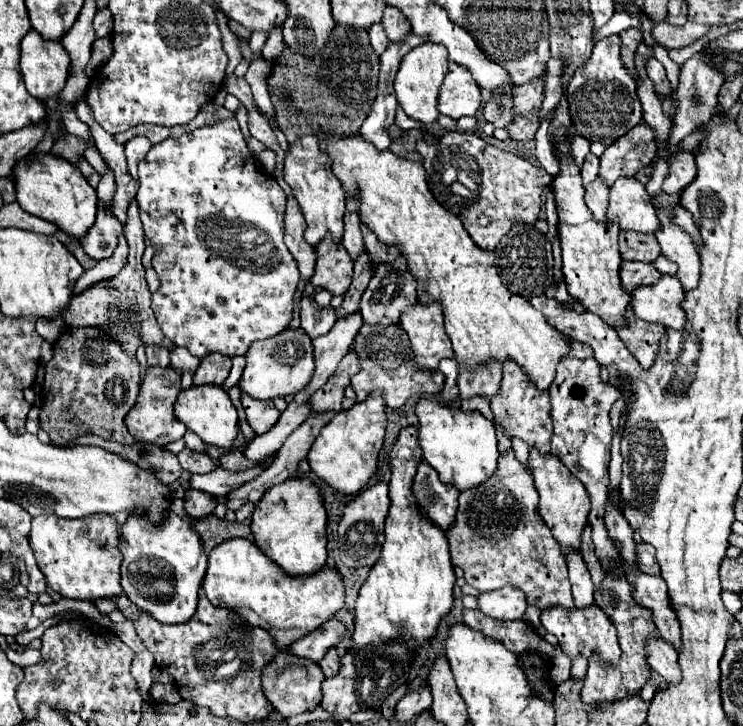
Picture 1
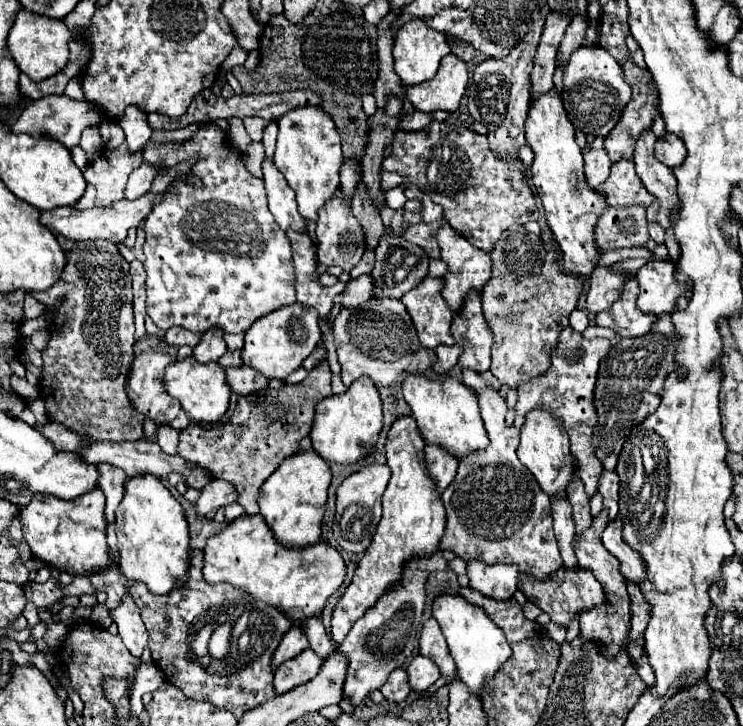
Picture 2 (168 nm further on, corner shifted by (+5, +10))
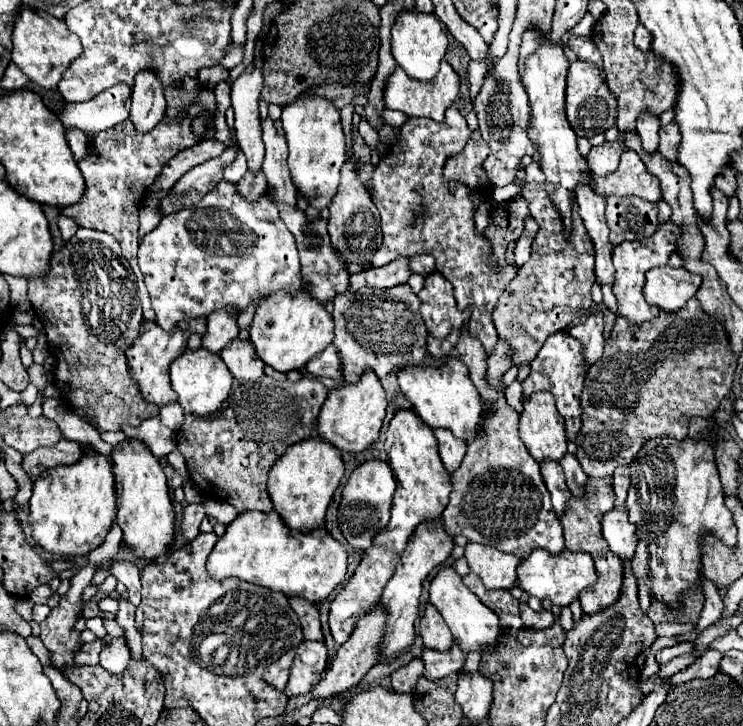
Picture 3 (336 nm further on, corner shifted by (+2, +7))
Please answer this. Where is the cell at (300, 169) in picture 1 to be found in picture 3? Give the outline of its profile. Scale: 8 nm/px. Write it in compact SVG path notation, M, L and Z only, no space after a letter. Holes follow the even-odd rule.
M301 98L283 108L281 124L289 148L289 172L295 188L309 206L323 210L333 200L339 186L339 172L347 160L345 132L339 110L325 98Z

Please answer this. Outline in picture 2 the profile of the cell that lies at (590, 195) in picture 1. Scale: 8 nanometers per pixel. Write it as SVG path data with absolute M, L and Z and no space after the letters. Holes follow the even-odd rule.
M592 147L590 151L584 153L584 171L586 171L586 179L588 179L588 185L592 189L596 189L602 181L606 181L608 173L610 173L610 167L612 167L612 161L606 153L604 147L596 149Z

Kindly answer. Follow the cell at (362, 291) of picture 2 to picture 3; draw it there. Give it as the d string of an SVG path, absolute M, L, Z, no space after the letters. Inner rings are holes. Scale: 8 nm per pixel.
M407 258L401 260L393 260L381 268L371 268L367 272L359 272L359 274L351 274L349 276L349 290L361 290L361 288L393 288L397 284L407 282L411 276L409 266L407 266Z

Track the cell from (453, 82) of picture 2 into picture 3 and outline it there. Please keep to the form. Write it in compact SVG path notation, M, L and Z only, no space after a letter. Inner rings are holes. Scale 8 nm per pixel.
M441 62L441 70L439 74L429 80L429 82L417 82L417 80L411 80L401 68L397 68L391 78L387 80L387 86L385 86L385 106L389 110L399 110L399 112L405 112L409 116L425 116L425 118L433 118L433 120L443 120L443 114L445 110L455 102L455 98L459 96L459 74L451 68L449 62Z

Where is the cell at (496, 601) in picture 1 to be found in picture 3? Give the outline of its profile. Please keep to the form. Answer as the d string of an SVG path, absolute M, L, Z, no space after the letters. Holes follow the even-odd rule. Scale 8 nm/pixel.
M469 542L465 546L465 558L469 562L469 570L481 578L487 590L511 590L517 584L515 570L521 564L517 556Z

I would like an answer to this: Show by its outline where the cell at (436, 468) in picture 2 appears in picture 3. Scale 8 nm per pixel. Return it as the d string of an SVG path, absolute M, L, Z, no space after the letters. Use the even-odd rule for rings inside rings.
M439 428L435 432L435 438L439 442L439 454L441 454L443 466L451 474L453 470L457 470L461 466L467 444L463 440L457 440L455 436L449 436L449 432L445 432L443 428Z

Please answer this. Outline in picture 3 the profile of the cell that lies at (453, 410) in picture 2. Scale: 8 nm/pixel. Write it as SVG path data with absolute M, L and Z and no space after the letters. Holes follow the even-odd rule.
M451 358L441 368L421 368L421 366L405 366L397 372L399 388L403 390L405 398L411 402L415 414L431 428L447 428L453 432L455 438L471 442L477 438L483 406L481 396L473 388L473 382L469 380L467 368L461 364L461 360Z

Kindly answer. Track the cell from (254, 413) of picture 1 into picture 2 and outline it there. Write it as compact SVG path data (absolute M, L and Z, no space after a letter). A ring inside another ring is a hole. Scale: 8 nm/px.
M240 365L240 367L226 367L226 379L232 391L238 395L246 395L252 391L260 391L268 387L268 379L262 377L262 373L254 371L250 365Z

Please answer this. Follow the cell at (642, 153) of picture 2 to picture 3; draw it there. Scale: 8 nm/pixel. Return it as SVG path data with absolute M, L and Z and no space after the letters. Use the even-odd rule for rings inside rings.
M645 112L645 116L639 116L639 120L637 120L637 136L641 138L643 150L647 154L655 154L657 144L659 144L659 118L649 116L649 112Z

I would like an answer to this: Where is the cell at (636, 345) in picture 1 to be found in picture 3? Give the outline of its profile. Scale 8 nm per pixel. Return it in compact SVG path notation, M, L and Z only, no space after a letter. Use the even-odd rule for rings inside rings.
M665 222L657 228L657 232L649 238L643 240L633 240L633 242L625 242L619 244L617 248L613 248L613 264L615 264L615 284L613 284L613 294L617 298L617 316L623 316L629 320L629 324L637 324L641 326L643 322L649 322L653 318L659 316L659 310L649 306L643 298L643 282L645 282L645 272L649 268L655 266L663 266L669 260L669 254L675 252L677 248L677 236L681 234L681 230L671 224Z

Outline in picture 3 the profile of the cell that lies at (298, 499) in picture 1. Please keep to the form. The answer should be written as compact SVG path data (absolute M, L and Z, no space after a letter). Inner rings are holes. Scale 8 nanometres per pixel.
M309 438L305 444L293 444L277 464L273 464L267 480L267 492L273 502L273 510L281 516L287 528L297 532L311 532L323 528L327 506L341 484L345 466L341 452L319 438Z

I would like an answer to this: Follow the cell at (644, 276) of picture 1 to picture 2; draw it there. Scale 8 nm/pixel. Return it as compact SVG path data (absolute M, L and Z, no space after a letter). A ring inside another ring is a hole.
M608 267L594 269L594 277L590 277L590 291L586 297L586 311L596 315L604 309L608 309L620 295L624 277L628 273L612 273Z

